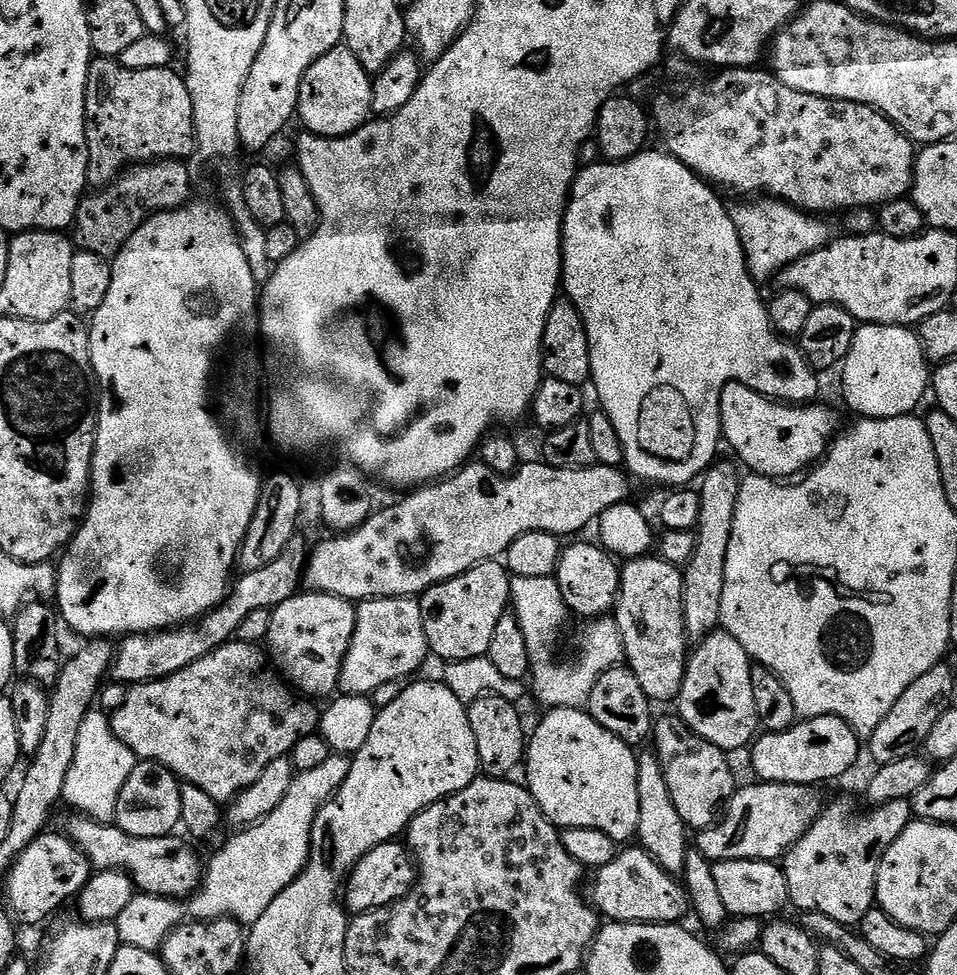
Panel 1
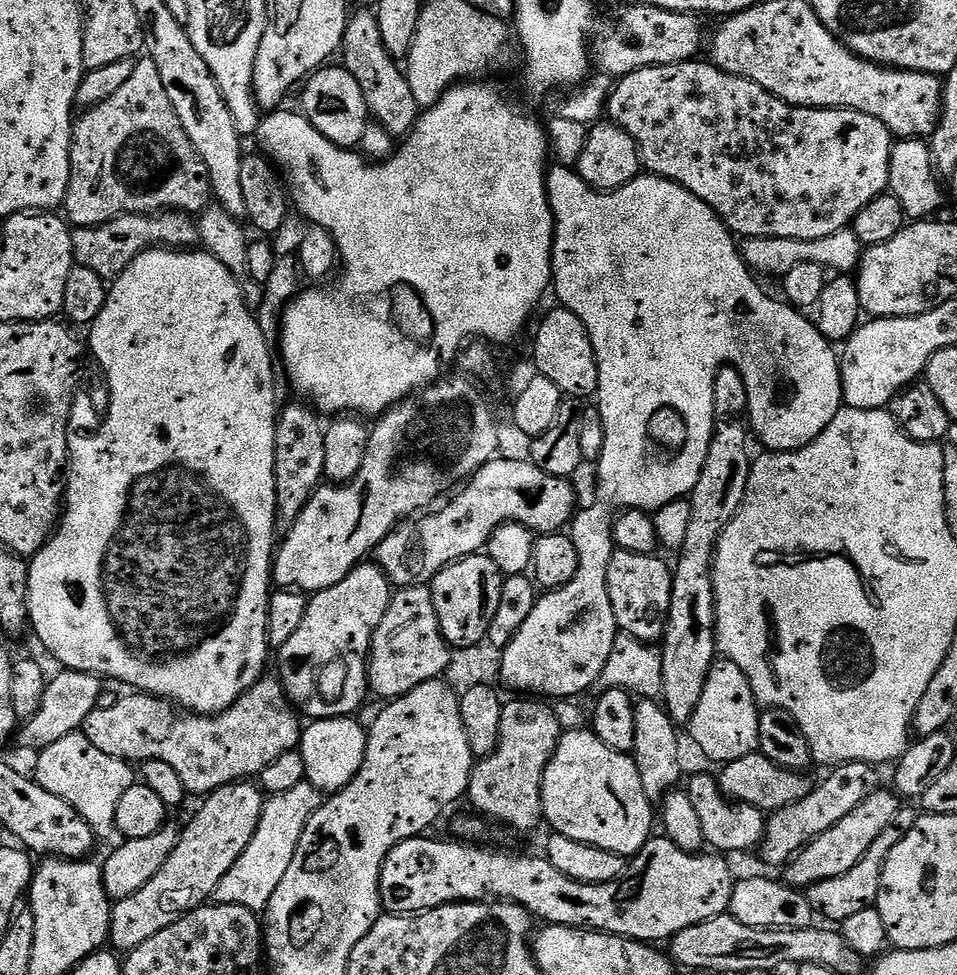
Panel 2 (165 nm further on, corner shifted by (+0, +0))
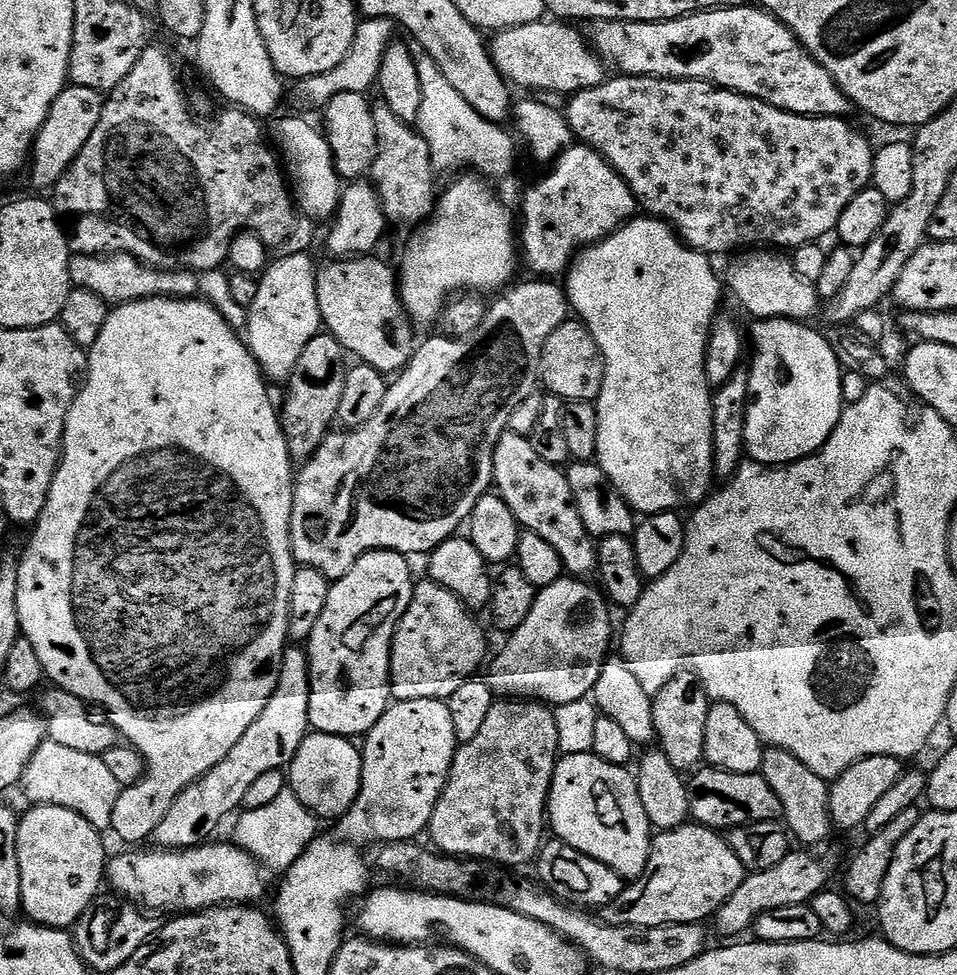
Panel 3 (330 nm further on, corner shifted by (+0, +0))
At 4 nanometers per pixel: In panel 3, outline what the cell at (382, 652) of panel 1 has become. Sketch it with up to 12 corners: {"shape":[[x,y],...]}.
{"shape":[[430,578],[396,622],[390,684],[447,698],[489,655],[485,629]]}

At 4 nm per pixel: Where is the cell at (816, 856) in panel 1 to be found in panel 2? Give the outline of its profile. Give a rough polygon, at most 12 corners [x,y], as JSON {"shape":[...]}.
{"shape":[[917,809],[896,823],[838,878],[811,884],[817,917],[842,922],[873,907],[886,858],[912,829]]}

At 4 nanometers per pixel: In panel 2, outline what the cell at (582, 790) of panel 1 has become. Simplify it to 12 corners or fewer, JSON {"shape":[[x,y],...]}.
{"shape":[[565,731],[542,778],[558,836],[631,858],[654,804],[631,755]]}

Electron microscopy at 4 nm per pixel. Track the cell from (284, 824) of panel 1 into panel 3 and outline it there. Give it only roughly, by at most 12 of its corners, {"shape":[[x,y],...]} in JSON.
{"shape":[[291,790],[241,811],[236,847],[287,873],[318,835]]}

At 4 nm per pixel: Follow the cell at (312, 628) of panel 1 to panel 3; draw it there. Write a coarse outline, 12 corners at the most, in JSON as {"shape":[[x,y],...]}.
{"shape":[[366,552],[306,642],[309,725],[363,737],[390,703],[414,579]]}

